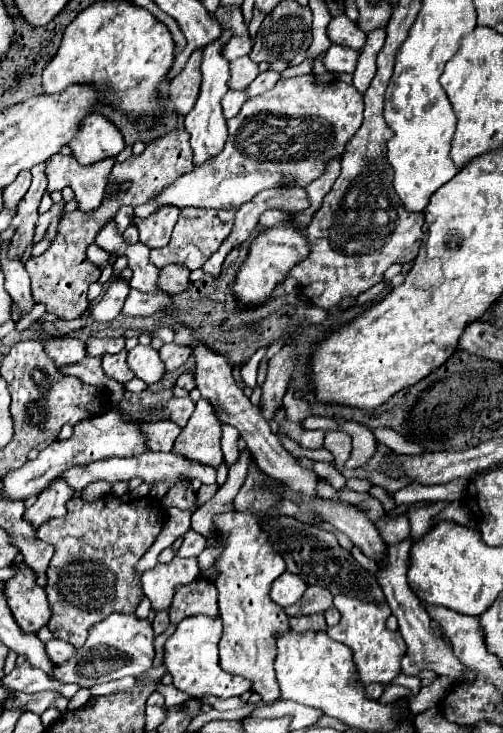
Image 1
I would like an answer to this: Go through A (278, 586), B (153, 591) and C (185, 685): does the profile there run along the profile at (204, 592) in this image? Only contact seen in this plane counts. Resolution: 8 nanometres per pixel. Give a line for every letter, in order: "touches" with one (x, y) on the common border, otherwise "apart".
A: apart
B: touches (177, 588)
C: touches (197, 614)

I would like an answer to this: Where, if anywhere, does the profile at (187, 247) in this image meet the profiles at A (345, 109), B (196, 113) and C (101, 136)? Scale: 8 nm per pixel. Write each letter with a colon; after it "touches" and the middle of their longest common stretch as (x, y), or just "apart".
A: touches (208, 207)
B: apart
C: apart

